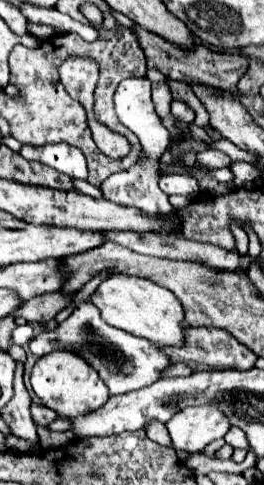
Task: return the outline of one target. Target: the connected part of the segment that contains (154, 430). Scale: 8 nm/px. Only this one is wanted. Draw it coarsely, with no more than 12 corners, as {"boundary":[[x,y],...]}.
{"boundary":[[153,421],[147,437],[163,447],[171,447],[171,437],[163,423]]}

